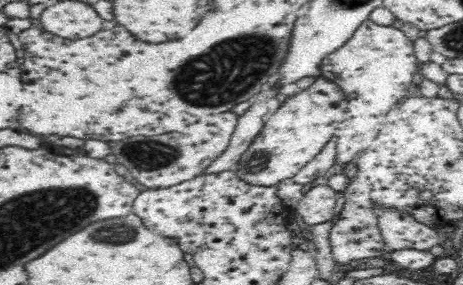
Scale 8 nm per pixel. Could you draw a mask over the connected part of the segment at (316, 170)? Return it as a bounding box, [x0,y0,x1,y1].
[289,136,338,184]

